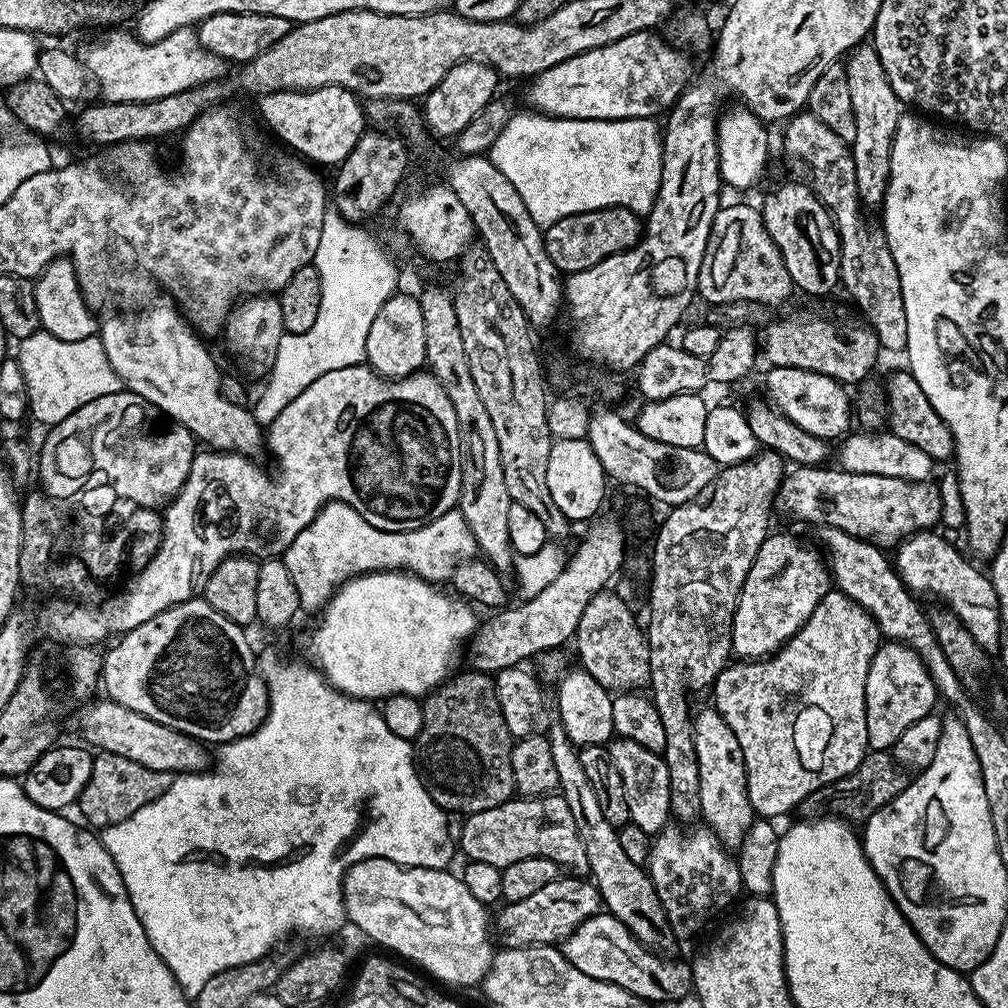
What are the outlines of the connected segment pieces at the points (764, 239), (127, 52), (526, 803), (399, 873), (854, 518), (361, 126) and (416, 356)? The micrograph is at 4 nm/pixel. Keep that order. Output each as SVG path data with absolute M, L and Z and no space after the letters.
M732 204L729 208L728 205L721 207L716 213L696 287L699 299L704 299L708 306L733 304L739 300L743 300L746 304L763 306L763 304L780 304L783 300L791 298L794 285L790 278L790 270L786 270L786 262L782 262L782 254L778 246L774 246L766 230L764 217L759 207L751 208L748 204Z
M192 26L180 27L154 44L144 44L133 31L111 29L108 40L77 49L76 55L87 66L105 103L156 101L182 93L194 85L224 78L230 68L222 57L200 47L199 35Z
M559 794L513 798L502 806L494 806L494 810L469 812L463 820L460 836L458 832L458 848L465 852L468 860L490 862L490 866L501 869L510 866L510 862L518 862L518 858L545 856L569 873L588 871L586 846L582 846L578 826L574 826L570 806L566 806Z
M375 856L350 865L344 874L344 914L350 924L374 943L389 948L384 950L405 961L413 960L418 967L425 968L434 979L444 984L457 984L460 988L479 985L490 970L494 947L488 937L488 912L485 904L478 902L478 898L466 890L464 879L457 873L455 876L452 870L405 868L398 862Z
M839 466L828 467L793 467L776 491L775 507L796 520L837 528L881 546L895 545L917 532L937 527L935 524L940 520L944 504L935 483L878 474L854 474Z
M309 88L307 92L269 92L261 95L260 112L272 132L313 165L338 166L366 131L366 112L356 93L345 88Z
M394 293L382 306L368 332L365 344L367 363L380 376L400 379L419 371L426 364L426 332L419 299Z

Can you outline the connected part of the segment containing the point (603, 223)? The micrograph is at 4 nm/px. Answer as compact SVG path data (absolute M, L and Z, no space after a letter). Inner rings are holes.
M603 208L562 218L543 229L543 234L550 262L554 262L561 274L571 274L586 270L608 256L625 252L627 248L633 248L642 238L642 220L637 213L625 208Z

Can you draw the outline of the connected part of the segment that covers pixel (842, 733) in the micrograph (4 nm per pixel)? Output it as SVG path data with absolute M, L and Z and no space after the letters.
M829 590L814 606L814 614L810 614L808 621L771 657L763 660L749 660L747 662L732 662L723 668L714 685L716 711L726 718L726 726L734 730L734 738L738 738L738 746L742 746L742 758L746 766L746 786L748 797L752 803L752 811L760 818L777 818L792 812L811 792L824 788L827 784L835 785L846 774L850 774L862 762L862 758L869 752L868 731L866 730L866 678L870 670L870 662L874 654L880 649L882 637L880 628L874 622L872 615L858 602L854 602L845 592Z

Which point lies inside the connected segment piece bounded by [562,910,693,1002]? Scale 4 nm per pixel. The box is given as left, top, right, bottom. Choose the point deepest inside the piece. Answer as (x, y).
(600, 946)

